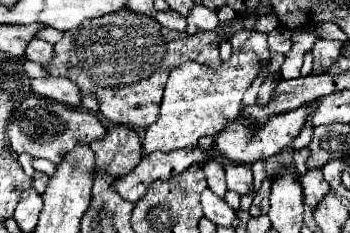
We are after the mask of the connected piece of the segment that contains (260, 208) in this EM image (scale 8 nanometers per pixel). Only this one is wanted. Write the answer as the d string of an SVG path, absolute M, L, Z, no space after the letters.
M266 178L262 182L262 186L258 188L258 192L254 194L254 202L252 202L252 208L250 208L250 214L252 216L264 216L268 214L268 196L270 196L270 190L272 190L272 178Z

